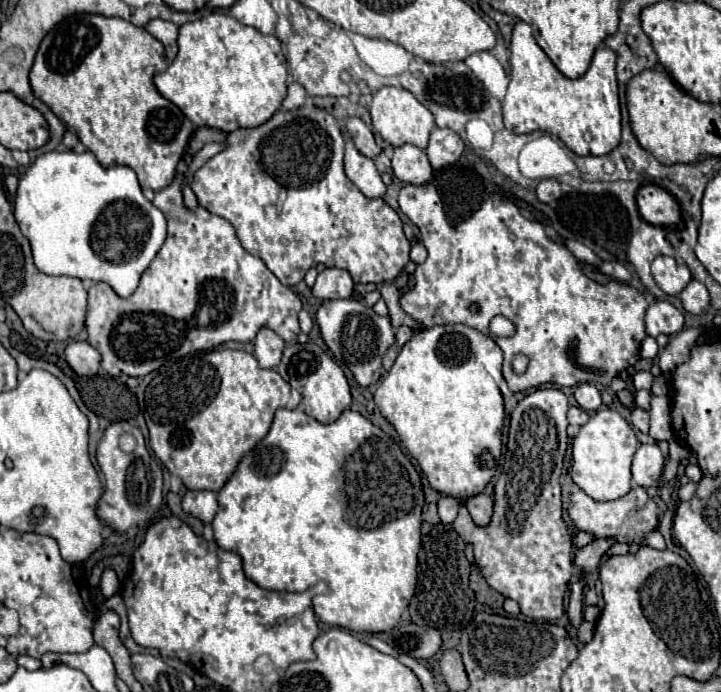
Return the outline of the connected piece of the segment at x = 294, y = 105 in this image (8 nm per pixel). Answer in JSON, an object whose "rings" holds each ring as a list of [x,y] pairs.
{"rings":[[[291,82],[289,84],[289,92],[287,92],[287,98],[283,100],[283,110],[297,110],[305,104],[305,98],[307,98],[307,92],[301,84],[297,82]]]}

